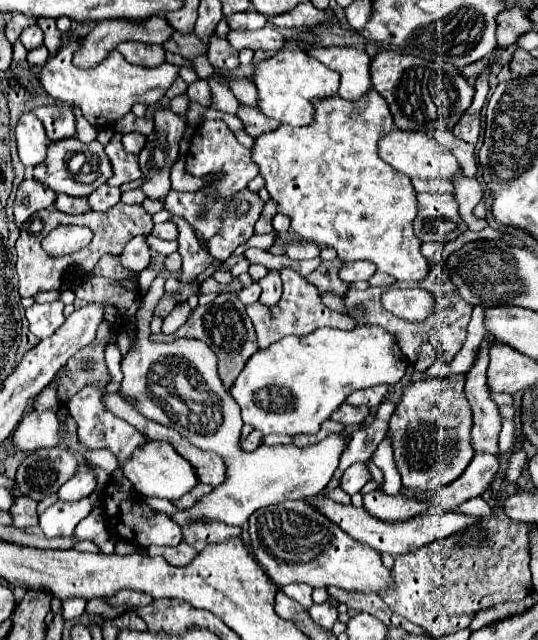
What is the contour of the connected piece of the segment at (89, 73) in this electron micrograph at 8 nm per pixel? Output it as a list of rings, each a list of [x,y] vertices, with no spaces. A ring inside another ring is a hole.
[[[72,42],[70,46],[62,46],[56,52],[56,56],[44,64],[40,72],[40,82],[52,98],[62,100],[66,104],[78,104],[82,108],[84,118],[98,128],[116,124],[138,102],[142,102],[144,106],[160,104],[166,90],[180,76],[180,68],[168,62],[158,68],[140,68],[140,66],[128,64],[122,58],[122,54],[118,54],[118,50],[112,50],[110,56],[102,60],[94,70],[80,70],[72,66],[72,54],[76,50],[78,50],[78,42]]]

